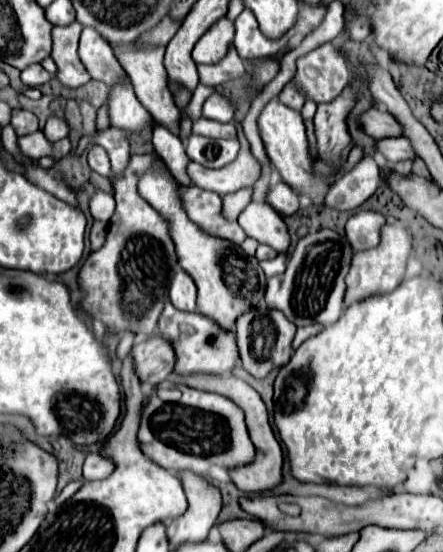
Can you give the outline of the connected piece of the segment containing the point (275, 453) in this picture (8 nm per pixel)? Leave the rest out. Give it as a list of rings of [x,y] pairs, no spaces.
[[[192,375],[192,379],[186,379],[186,385],[196,387],[196,389],[204,389],[204,391],[212,391],[212,393],[220,393],[220,395],[232,399],[234,403],[238,403],[238,407],[242,407],[244,413],[246,413],[248,431],[252,435],[252,443],[256,443],[258,455],[256,455],[256,463],[252,463],[248,467],[238,467],[236,471],[230,471],[236,487],[240,491],[244,491],[244,493],[262,493],[262,491],[270,491],[270,489],[278,487],[282,483],[284,455],[282,455],[282,447],[280,447],[278,439],[274,437],[274,431],[270,427],[270,419],[268,419],[266,405],[262,401],[262,397],[258,395],[258,391],[252,389],[242,379],[236,379],[236,377],[228,377],[228,379],[208,379],[208,375]]]

